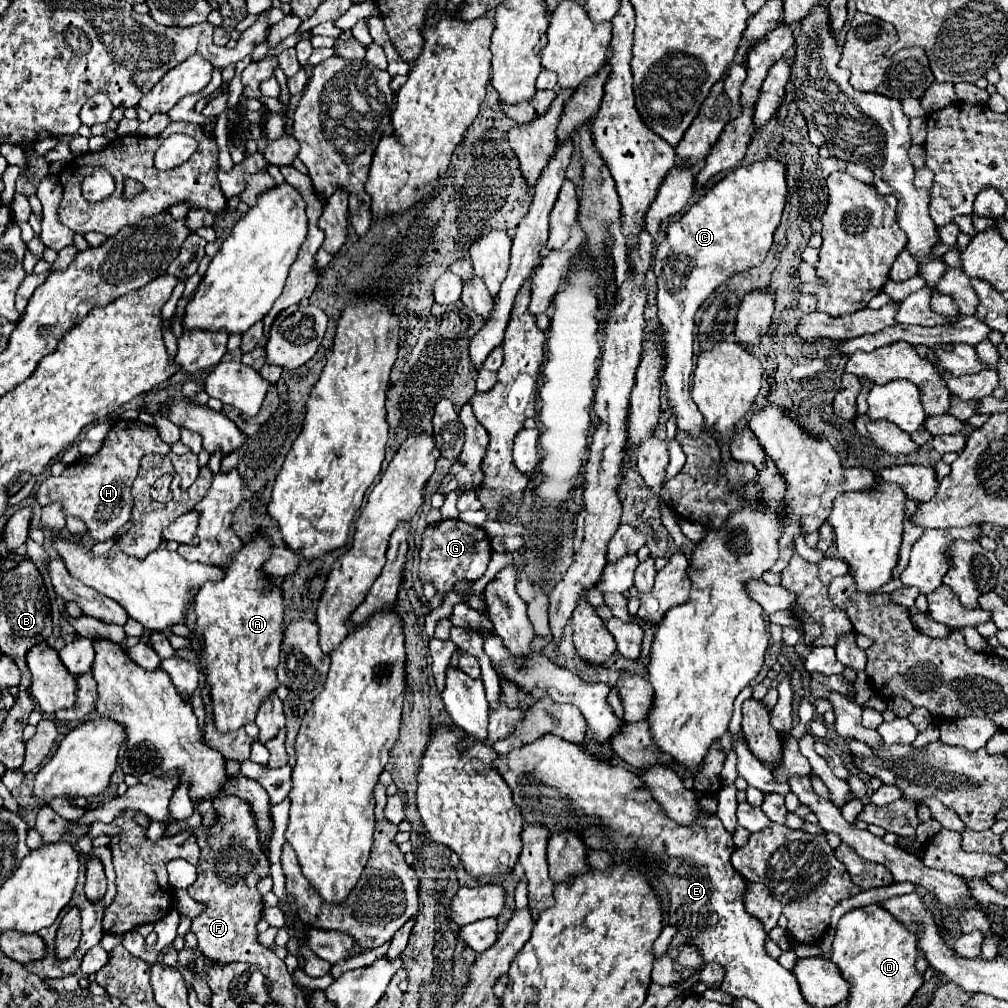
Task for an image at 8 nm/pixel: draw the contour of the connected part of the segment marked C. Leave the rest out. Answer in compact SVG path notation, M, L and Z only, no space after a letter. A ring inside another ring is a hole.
M773 158L753 162L749 166L735 168L725 178L721 178L713 188L705 192L705 196L695 202L679 220L667 226L665 240L657 246L653 272L657 276L657 306L659 306L659 320L663 326L663 344L665 344L665 386L669 392L669 404L673 406L673 414L677 416L677 428L687 432L701 432L703 430L703 414L699 412L697 404L691 400L689 392L689 376L693 370L693 316L703 304L703 300L725 280L729 280L735 272L743 272L751 266L757 266L765 260L771 244L773 232L779 226L781 212L787 200L787 182L785 182L785 166Z

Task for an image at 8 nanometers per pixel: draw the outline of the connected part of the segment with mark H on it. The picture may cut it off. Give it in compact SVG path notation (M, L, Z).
M119 420L111 426L111 430L105 436L103 446L97 454L81 456L73 464L69 464L59 478L49 476L41 482L41 486L35 492L37 504L47 506L51 502L61 502L63 512L67 516L81 518L97 542L105 542L109 538L115 538L117 530L125 522L129 522L131 506L133 506L131 484L137 476L139 460L149 452L151 454L165 454L173 460L175 472L181 476L181 488L183 490L195 482L195 478L199 474L199 464L197 464L195 454L185 454L185 456L173 454L169 444L159 438L159 432L155 426L143 424L139 420L133 420L133 422L131 420Z

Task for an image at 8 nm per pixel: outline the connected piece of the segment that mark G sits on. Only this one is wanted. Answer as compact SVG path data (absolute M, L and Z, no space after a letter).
M443 520L425 530L419 556L421 556L419 564L421 580L431 580L439 592L449 592L453 590L455 582L477 580L485 574L487 564L491 560L491 548L481 528L461 520Z

